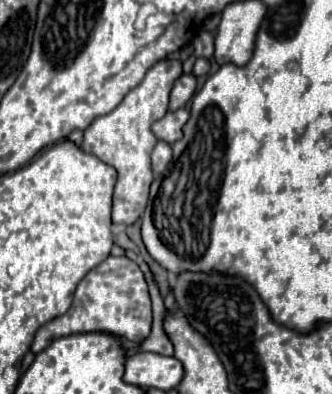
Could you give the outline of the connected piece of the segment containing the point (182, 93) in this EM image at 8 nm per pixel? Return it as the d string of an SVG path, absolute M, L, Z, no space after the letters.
M181 75L171 89L171 101L169 101L169 109L177 111L181 107L185 107L185 103L195 95L195 77L193 75Z

